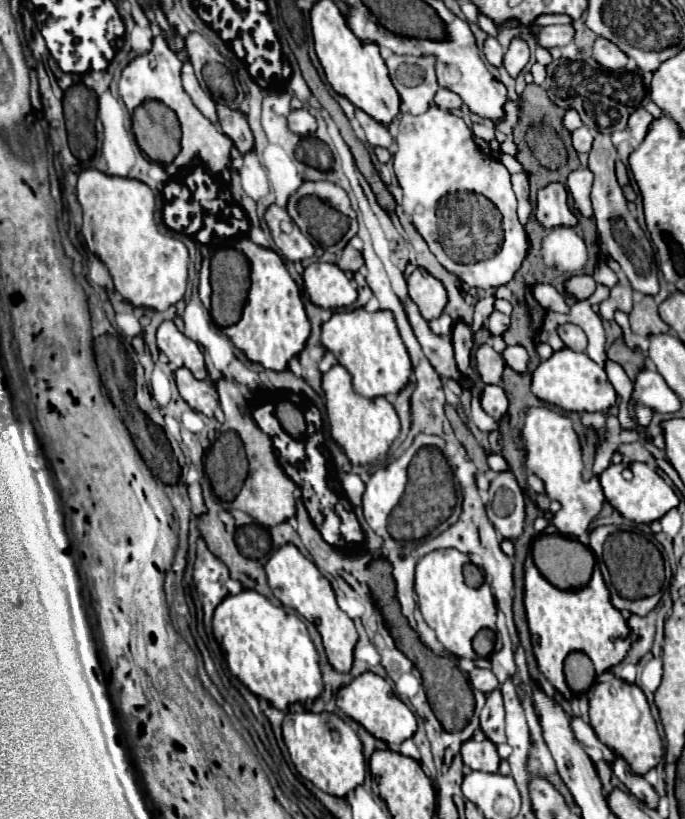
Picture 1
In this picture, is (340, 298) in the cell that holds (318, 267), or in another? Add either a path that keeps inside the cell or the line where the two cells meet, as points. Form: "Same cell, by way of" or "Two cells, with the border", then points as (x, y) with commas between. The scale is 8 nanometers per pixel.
Same cell, by way of (338, 278)

